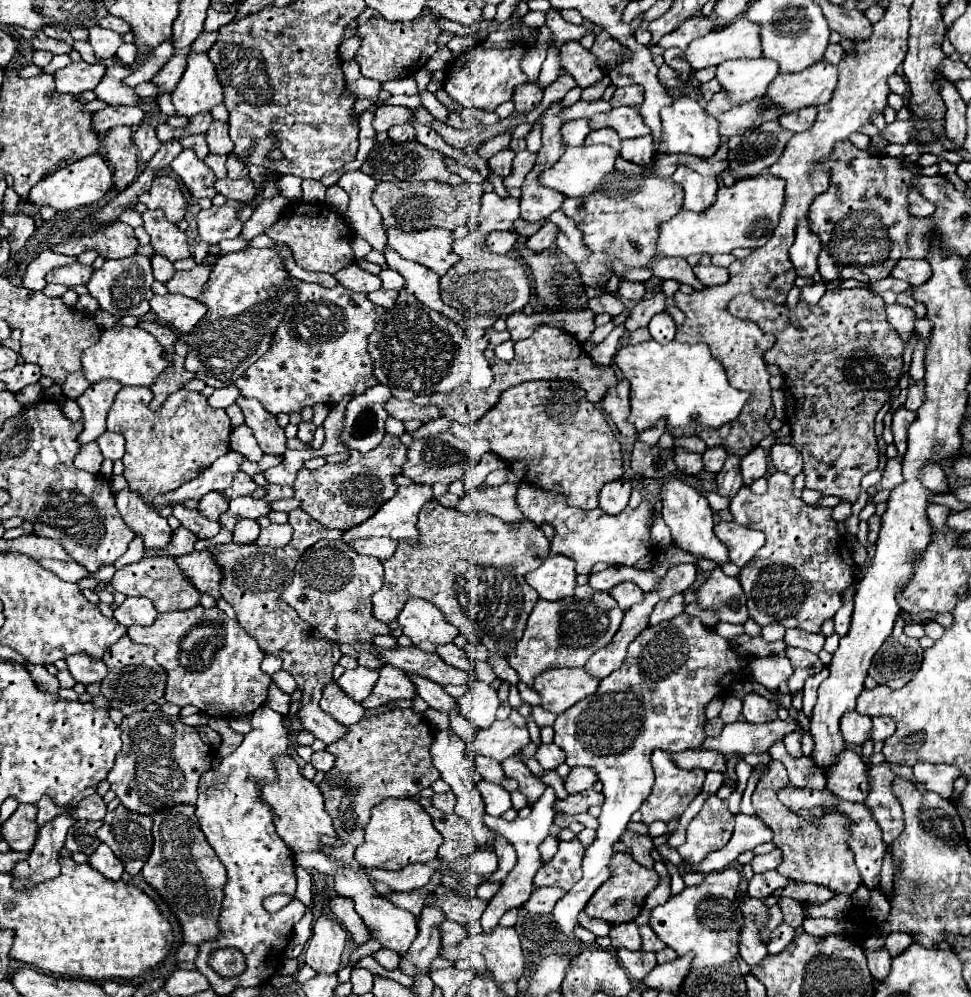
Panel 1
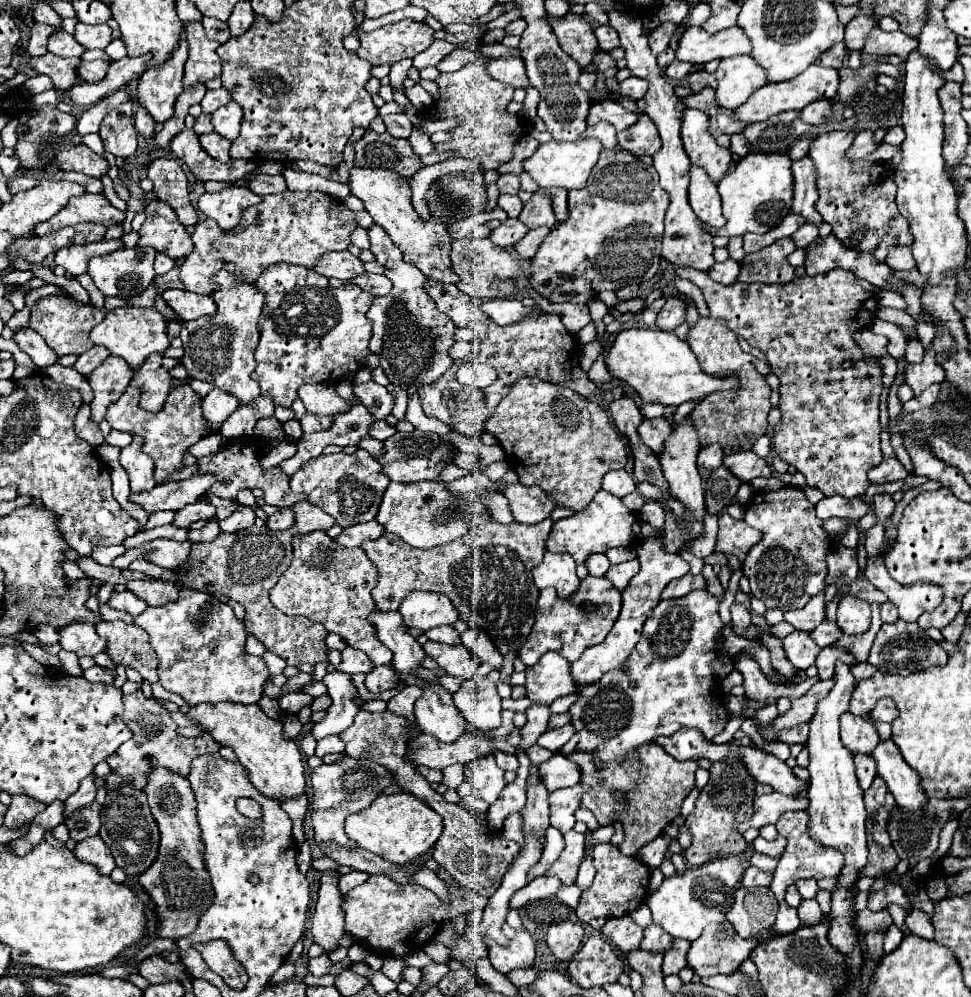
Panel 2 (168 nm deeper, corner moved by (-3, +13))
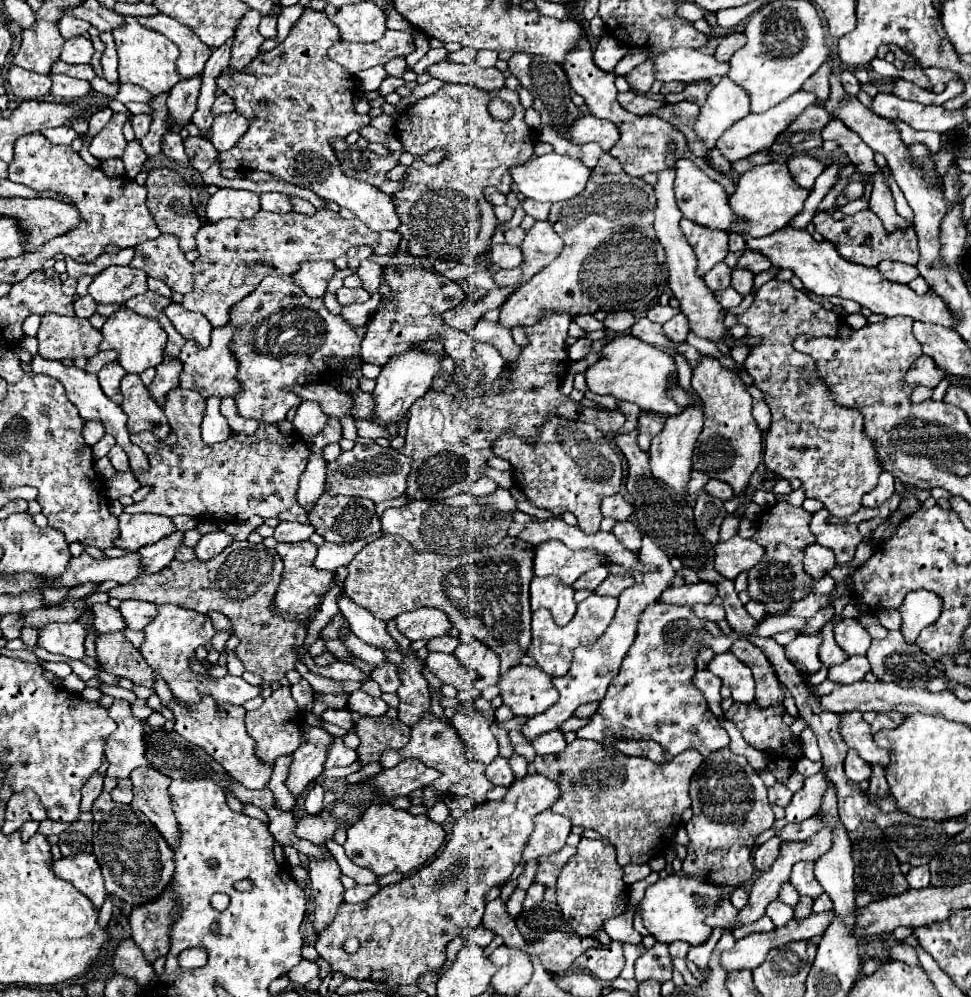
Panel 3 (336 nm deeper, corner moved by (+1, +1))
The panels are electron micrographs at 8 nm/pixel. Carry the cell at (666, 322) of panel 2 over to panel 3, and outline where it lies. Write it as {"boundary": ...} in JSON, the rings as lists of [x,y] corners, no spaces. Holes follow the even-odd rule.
{"boundary":[[[676,314],[676,316],[670,318],[662,328],[664,328],[666,336],[668,336],[672,342],[676,342],[676,344],[686,342],[686,336],[688,336],[688,332],[690,332],[690,328],[688,328],[688,318],[686,318],[684,314]]]}

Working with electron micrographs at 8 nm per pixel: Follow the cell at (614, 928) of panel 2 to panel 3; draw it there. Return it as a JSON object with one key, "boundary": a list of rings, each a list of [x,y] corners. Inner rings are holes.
{"boundary":[[[612,942],[610,946],[586,950],[576,962],[572,962],[572,970],[584,970],[598,980],[614,980],[620,976],[624,968],[622,942]]]}

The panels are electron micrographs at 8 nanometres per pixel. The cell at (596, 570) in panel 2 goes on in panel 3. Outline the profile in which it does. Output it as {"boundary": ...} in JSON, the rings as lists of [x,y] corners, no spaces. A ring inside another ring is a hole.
{"boundary":[[[598,566],[598,568],[594,568],[594,570],[582,574],[572,586],[574,586],[574,590],[580,590],[580,588],[596,590],[596,588],[604,582],[606,576],[608,576],[608,568],[606,568],[606,566]]]}

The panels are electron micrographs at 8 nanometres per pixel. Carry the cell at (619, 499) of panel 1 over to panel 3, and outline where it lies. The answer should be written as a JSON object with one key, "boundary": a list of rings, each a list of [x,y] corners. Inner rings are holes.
{"boundary":[[[616,494],[616,496],[606,496],[604,502],[602,502],[602,516],[608,516],[608,518],[614,518],[616,522],[624,522],[632,516],[634,512],[634,506],[630,502],[626,502],[622,498],[622,494]]]}

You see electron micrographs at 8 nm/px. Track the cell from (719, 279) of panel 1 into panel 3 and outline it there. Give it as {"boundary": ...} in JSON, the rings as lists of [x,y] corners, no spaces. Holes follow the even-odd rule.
{"boundary":[[[726,288],[724,292],[716,292],[716,300],[720,302],[720,306],[722,306],[724,310],[730,310],[730,308],[736,308],[736,306],[742,302],[742,296],[740,296],[736,290]]]}

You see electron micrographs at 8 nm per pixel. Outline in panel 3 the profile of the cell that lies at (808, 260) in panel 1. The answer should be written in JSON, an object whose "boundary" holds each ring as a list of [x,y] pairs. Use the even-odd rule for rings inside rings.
{"boundary":[[[800,154],[800,156],[792,156],[788,160],[788,168],[790,168],[790,174],[794,176],[794,180],[800,186],[804,186],[806,190],[810,190],[814,186],[814,180],[822,174],[822,170],[826,166],[808,154]]]}

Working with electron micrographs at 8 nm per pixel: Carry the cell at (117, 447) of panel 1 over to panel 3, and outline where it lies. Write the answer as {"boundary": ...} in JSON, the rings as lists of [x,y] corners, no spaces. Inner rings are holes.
{"boundary":[[[114,446],[110,452],[108,452],[108,458],[112,462],[112,466],[118,470],[118,472],[130,472],[128,470],[128,456],[124,454],[124,450],[120,450],[120,446]]]}

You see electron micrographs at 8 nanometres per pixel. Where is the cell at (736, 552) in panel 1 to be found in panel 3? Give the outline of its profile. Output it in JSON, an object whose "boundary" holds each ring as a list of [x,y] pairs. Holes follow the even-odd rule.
{"boundary":[[[734,536],[726,542],[720,542],[714,546],[714,556],[716,556],[716,570],[728,578],[734,580],[740,572],[750,570],[754,564],[760,562],[764,556],[764,548],[750,540],[750,538],[740,538]]]}

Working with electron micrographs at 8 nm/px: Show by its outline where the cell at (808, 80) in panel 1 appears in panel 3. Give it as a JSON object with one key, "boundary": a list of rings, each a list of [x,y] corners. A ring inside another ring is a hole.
{"boundary":[[[800,90],[800,92],[792,94],[790,98],[786,98],[784,102],[780,102],[778,106],[770,108],[768,112],[748,114],[746,118],[742,118],[742,120],[736,122],[734,126],[730,126],[730,128],[720,136],[716,148],[720,150],[720,154],[722,154],[730,164],[736,162],[736,160],[740,160],[740,158],[746,158],[746,156],[750,156],[750,154],[756,154],[756,152],[760,152],[760,150],[768,150],[768,148],[772,146],[772,142],[778,138],[778,134],[782,134],[782,132],[790,126],[790,122],[792,122],[796,116],[800,116],[802,110],[804,110],[806,106],[810,106],[810,104],[816,104],[814,94]]]}

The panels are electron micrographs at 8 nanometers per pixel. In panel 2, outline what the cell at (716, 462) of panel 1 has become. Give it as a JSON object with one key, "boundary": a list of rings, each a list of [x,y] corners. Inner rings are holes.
{"boundary":[[[706,446],[698,454],[698,466],[706,470],[714,470],[722,464],[722,458],[724,458],[724,452],[720,450],[720,446]]]}

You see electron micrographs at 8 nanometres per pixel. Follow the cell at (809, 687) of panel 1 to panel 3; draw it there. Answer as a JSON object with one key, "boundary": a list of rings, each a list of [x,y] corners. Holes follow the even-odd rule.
{"boundary":[[[850,656],[844,664],[832,666],[828,680],[842,682],[842,684],[852,684],[858,680],[864,680],[864,676],[870,672],[870,662],[866,656]]]}

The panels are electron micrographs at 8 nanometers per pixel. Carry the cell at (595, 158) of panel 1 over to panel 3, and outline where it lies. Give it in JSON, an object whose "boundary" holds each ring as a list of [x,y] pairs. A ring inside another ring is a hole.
{"boundary":[[[556,152],[552,154],[544,154],[544,156],[536,156],[524,164],[512,166],[510,170],[512,182],[518,186],[518,190],[526,196],[532,198],[536,202],[562,202],[568,198],[574,198],[576,194],[580,194],[590,178],[590,170],[576,158],[570,156],[560,156]]]}

